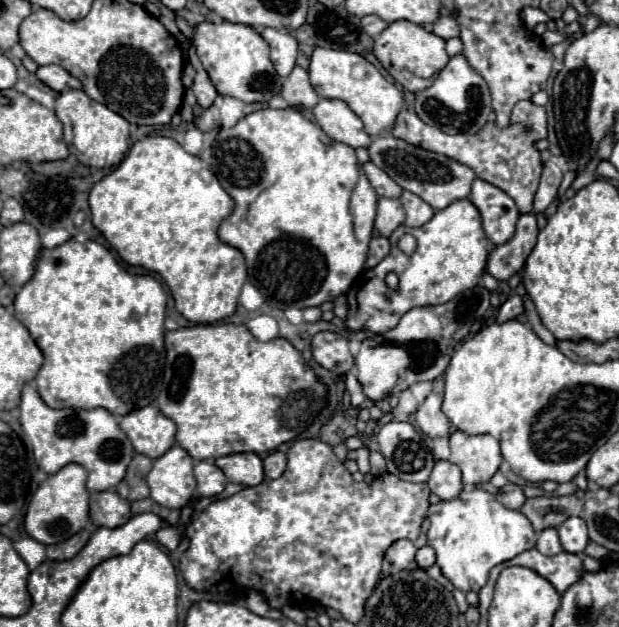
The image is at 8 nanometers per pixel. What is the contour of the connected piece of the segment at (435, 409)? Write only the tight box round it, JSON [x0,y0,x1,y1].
[417,377,451,437]

